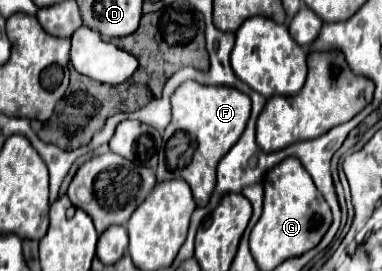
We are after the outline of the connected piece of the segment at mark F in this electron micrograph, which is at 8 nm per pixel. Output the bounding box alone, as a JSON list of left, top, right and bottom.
[164,80,250,206]

